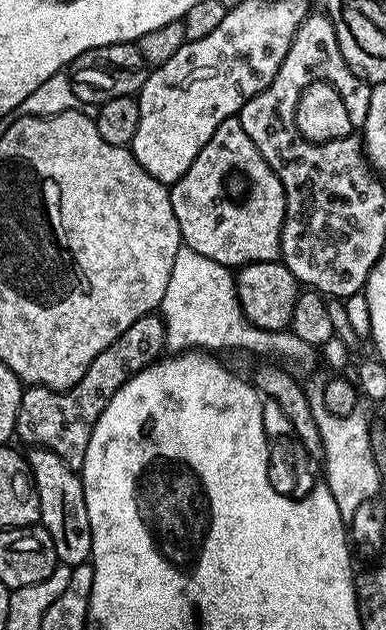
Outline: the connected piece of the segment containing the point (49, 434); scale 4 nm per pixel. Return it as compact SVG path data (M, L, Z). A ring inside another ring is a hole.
M159 315L143 316L126 330L82 374L80 381L64 392L55 392L49 388L35 386L25 387L22 394L22 406L18 406L18 422L16 436L24 439L28 446L49 448L66 466L79 470L86 458L86 446L90 446L90 438L102 410L114 398L114 394L131 376L149 368L161 359L165 351L164 321Z

